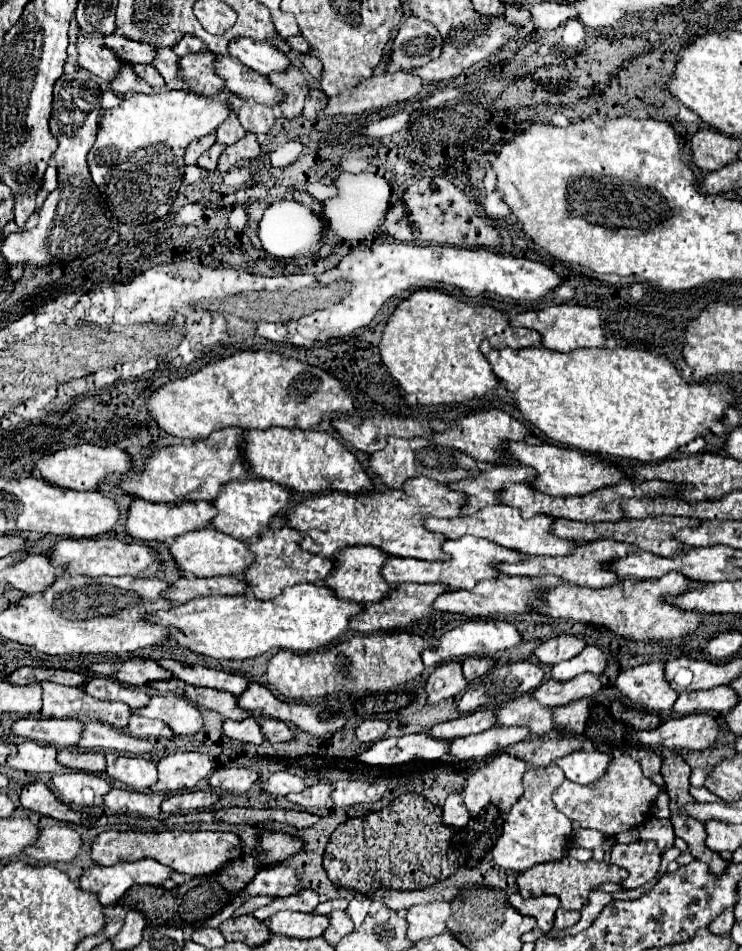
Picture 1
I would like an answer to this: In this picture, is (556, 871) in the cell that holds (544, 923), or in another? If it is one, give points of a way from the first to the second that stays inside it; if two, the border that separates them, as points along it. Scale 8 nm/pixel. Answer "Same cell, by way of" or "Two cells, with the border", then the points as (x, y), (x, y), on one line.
Two cells, with the border (516, 889), (521, 893), (521, 896), (526, 899), (544, 895), (558, 896), (558, 899), (560, 900), (560, 907)

